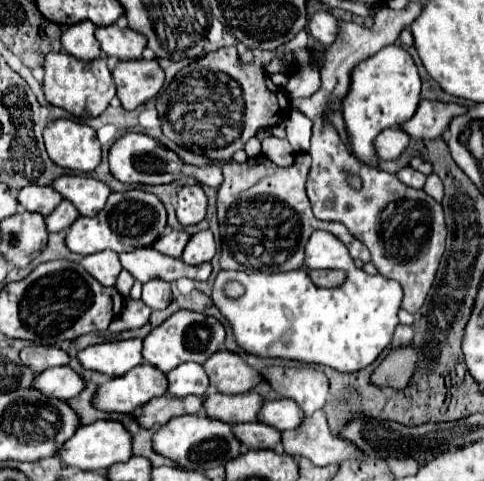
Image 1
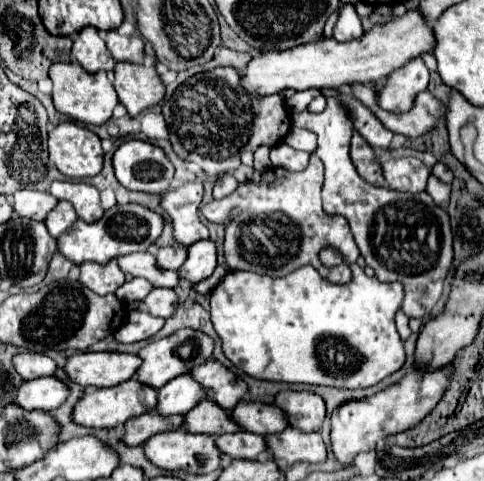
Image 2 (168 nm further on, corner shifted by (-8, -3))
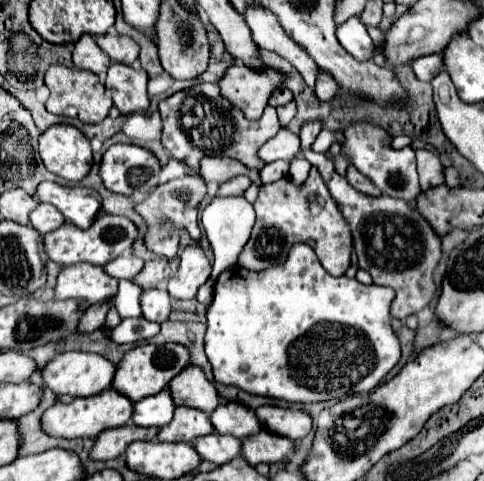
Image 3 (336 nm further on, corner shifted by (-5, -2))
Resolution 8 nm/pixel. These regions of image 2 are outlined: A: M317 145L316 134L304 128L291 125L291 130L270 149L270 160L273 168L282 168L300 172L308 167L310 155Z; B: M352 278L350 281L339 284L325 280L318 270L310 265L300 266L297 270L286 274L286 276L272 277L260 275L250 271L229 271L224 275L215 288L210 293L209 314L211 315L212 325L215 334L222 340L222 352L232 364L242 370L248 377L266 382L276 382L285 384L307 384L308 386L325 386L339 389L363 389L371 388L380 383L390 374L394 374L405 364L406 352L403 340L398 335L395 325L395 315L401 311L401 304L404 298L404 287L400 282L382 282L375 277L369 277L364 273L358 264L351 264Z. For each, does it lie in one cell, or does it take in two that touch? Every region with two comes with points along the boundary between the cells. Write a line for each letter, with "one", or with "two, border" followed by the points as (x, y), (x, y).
A: two, border (282, 141), (296, 150), (303, 150), (310, 154)
B: one

